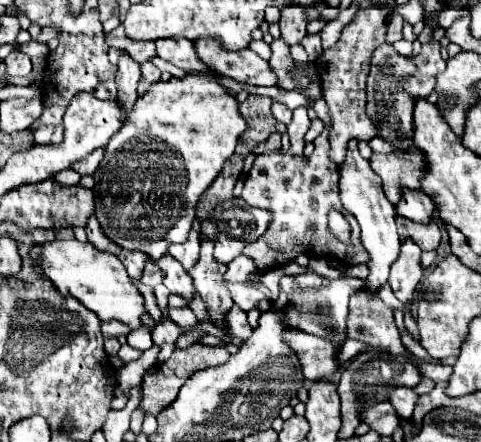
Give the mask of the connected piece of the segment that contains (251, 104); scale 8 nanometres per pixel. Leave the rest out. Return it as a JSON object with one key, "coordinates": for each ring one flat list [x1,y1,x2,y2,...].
{"coordinates":[[249,95,241,105,241,113,247,119,247,131,241,135,239,143,237,143,237,151,235,155,229,159,229,169,231,173,239,173,239,161,243,161,251,149,265,141,271,133,275,133,275,117,271,113,271,99,263,97,263,95]]}

